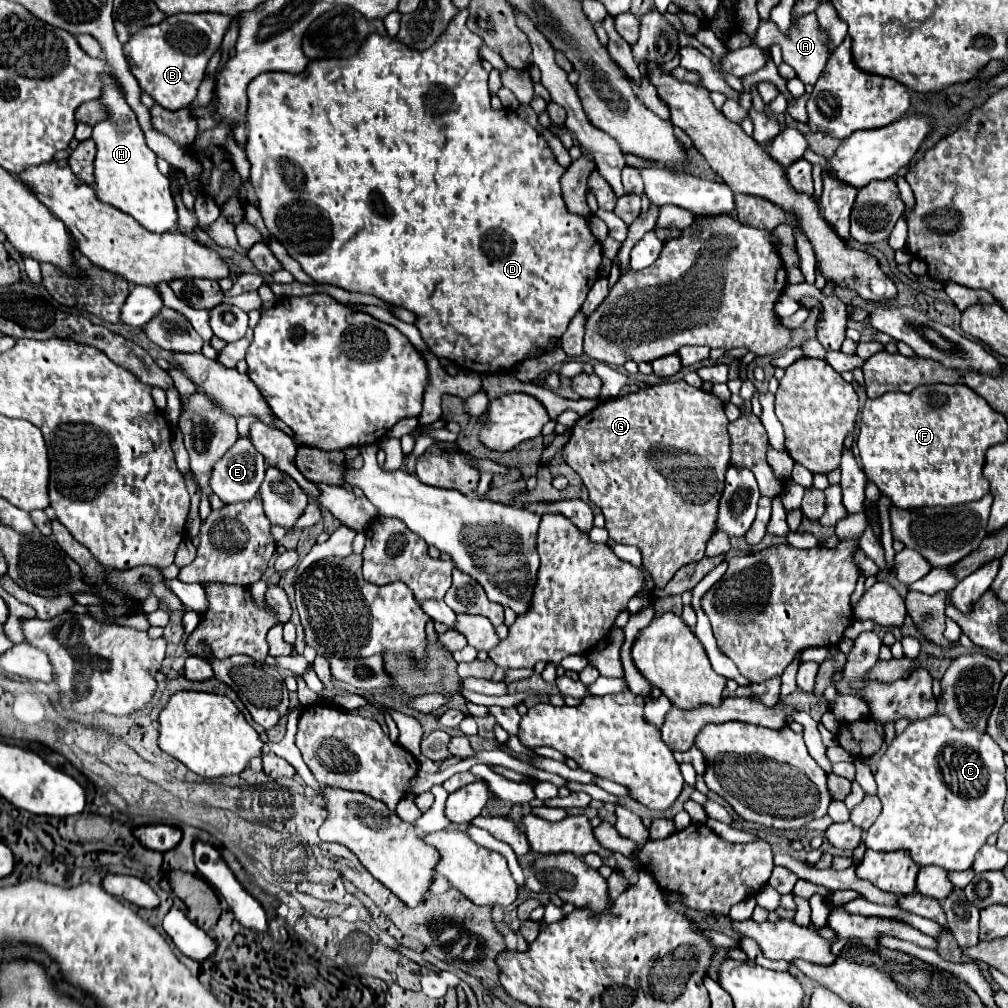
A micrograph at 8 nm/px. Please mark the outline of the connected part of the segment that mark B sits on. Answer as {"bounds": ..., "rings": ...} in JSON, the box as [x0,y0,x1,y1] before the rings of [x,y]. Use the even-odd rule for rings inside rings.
{"bounds":[124,14,232,110],"rings":[[[174,14],[156,26],[138,30],[132,40],[124,44],[124,54],[142,92],[150,94],[156,104],[168,110],[190,106],[204,80],[208,60],[218,50],[230,22],[232,18],[224,14]]]}

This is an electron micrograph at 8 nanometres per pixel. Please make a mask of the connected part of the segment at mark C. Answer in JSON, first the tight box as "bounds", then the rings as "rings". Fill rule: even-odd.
{"bounds":[864,716,1004,868],"rings":[[[930,716],[898,734],[878,760],[876,784],[882,814],[864,832],[870,850],[908,850],[920,866],[972,868],[974,854],[1004,824],[1004,752],[986,734],[958,730],[946,716]]]}

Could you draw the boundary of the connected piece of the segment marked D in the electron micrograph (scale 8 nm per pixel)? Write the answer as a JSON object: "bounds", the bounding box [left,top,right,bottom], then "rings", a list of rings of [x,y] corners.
{"bounds":[246,10,602,374],"rings":[[[460,10],[448,24],[446,32],[442,32],[440,40],[436,40],[436,44],[432,44],[432,48],[428,48],[426,52],[418,52],[410,46],[406,46],[404,42],[398,40],[398,36],[380,36],[380,34],[372,34],[368,36],[368,40],[364,40],[364,44],[360,46],[360,52],[356,52],[356,56],[350,56],[348,60],[310,60],[310,64],[304,68],[304,72],[300,74],[290,74],[290,72],[264,72],[262,76],[256,76],[256,80],[252,80],[248,84],[248,112],[246,112],[246,124],[248,124],[248,134],[250,134],[250,142],[246,138],[246,158],[250,162],[250,182],[256,190],[258,196],[258,206],[260,206],[260,216],[264,218],[264,224],[268,228],[268,232],[286,246],[288,254],[300,262],[302,270],[314,278],[320,284],[332,284],[332,286],[340,286],[344,290],[350,292],[362,292],[362,294],[372,294],[376,298],[386,300],[392,306],[402,306],[412,310],[414,314],[418,314],[416,326],[424,338],[424,342],[428,344],[428,348],[432,350],[432,354],[436,354],[438,358],[450,358],[454,360],[458,366],[474,370],[478,374],[488,374],[488,372],[508,372],[508,368],[514,368],[514,364],[526,360],[528,356],[538,356],[546,350],[546,344],[550,338],[560,338],[566,328],[568,322],[572,320],[572,316],[580,310],[580,306],[586,300],[586,294],[590,292],[590,288],[594,286],[596,278],[598,278],[598,266],[600,266],[600,254],[602,254],[602,246],[600,242],[590,234],[588,222],[582,216],[570,214],[566,210],[566,204],[562,200],[560,194],[560,176],[564,174],[564,168],[556,162],[552,150],[548,148],[546,140],[524,120],[518,118],[518,114],[510,112],[510,118],[506,118],[506,112],[494,112],[490,106],[490,92],[488,92],[488,72],[482,68],[482,60],[480,60],[480,46],[482,40],[480,36],[476,36],[474,32],[468,30],[466,26],[468,20],[468,10]]]}

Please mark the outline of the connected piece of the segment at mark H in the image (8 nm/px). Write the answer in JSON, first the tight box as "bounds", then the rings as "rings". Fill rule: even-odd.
{"bounds":[92,74,178,232],"rings":[[[100,74],[100,102],[108,108],[106,120],[94,126],[92,140],[96,142],[96,162],[94,162],[94,190],[102,202],[108,202],[122,212],[136,218],[144,228],[152,232],[168,232],[178,222],[174,196],[170,192],[168,176],[160,174],[156,168],[156,154],[146,146],[144,132],[136,120],[132,108],[128,108],[124,96],[120,94],[114,78],[110,74]]]}

